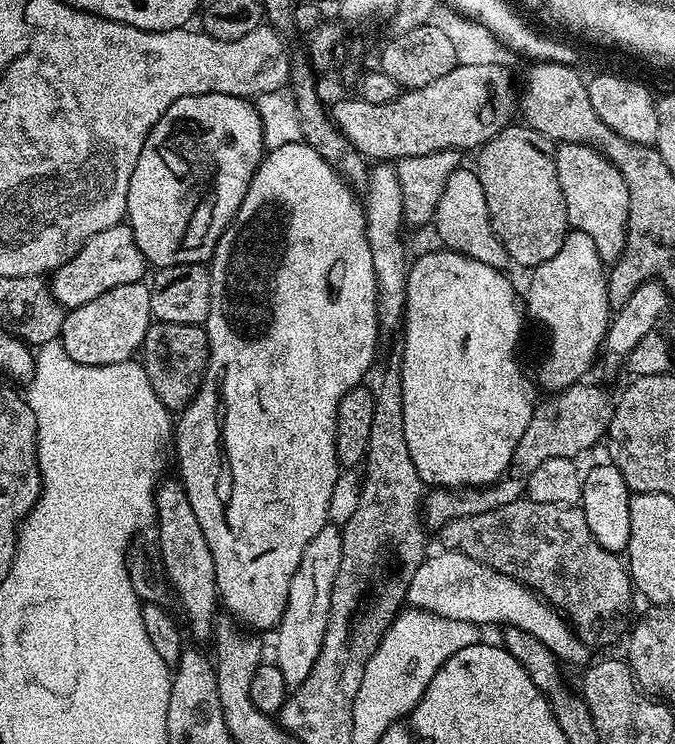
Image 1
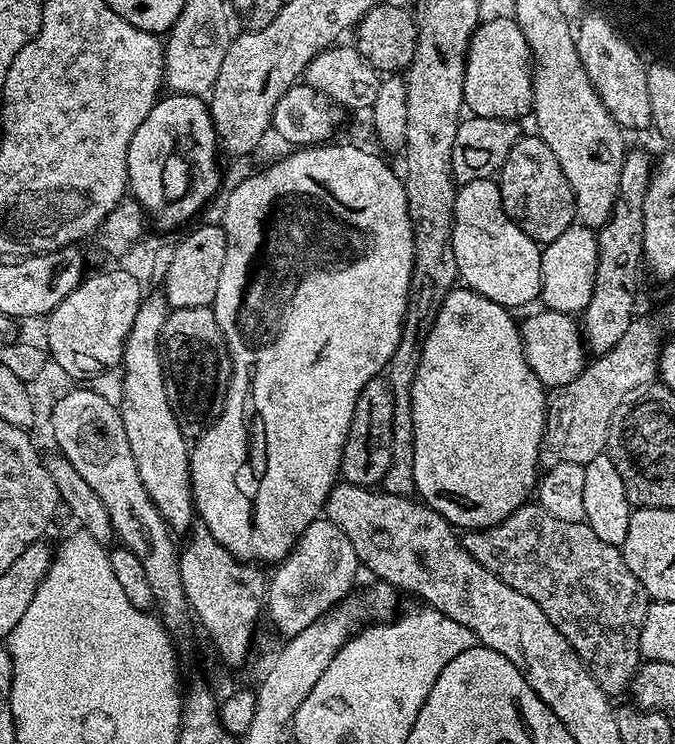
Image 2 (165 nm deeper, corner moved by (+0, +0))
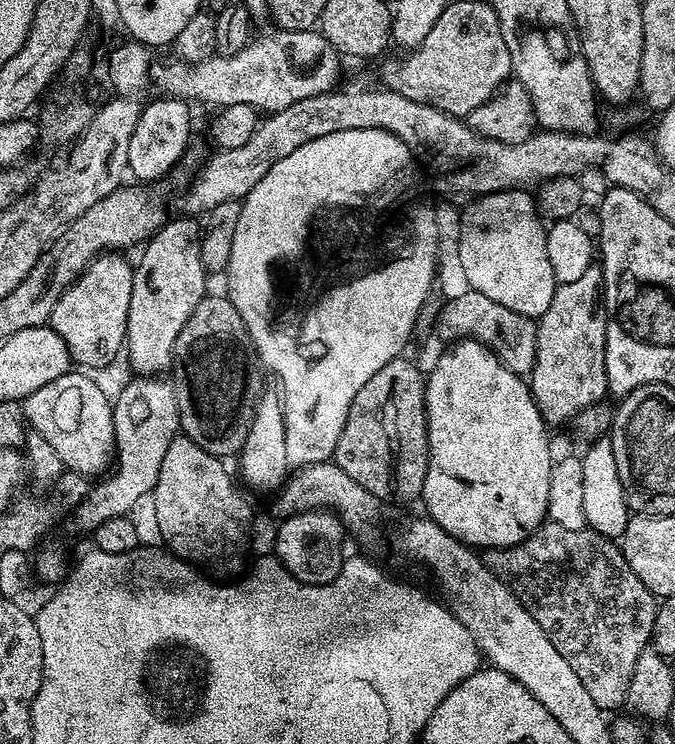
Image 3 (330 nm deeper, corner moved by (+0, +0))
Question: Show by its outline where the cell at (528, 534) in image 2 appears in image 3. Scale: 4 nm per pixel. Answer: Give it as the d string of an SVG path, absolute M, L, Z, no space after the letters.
M545 522L537 532L514 546L487 549L482 559L485 566L520 600L520 605L532 615L534 622L546 630L550 642L554 642L558 654L570 662L590 698L594 698L602 709L623 709L638 654L649 647L652 639L658 600L650 590L646 590L646 586L642 586L638 574L630 570L630 562L626 562L619 543L589 527L566 530L566 526Z

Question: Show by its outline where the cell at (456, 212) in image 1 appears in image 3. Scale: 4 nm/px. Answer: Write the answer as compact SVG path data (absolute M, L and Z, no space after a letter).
M491 192L467 205L461 218L460 254L471 291L486 294L506 310L538 318L550 310L557 282L546 254L546 224L533 193L528 192Z

